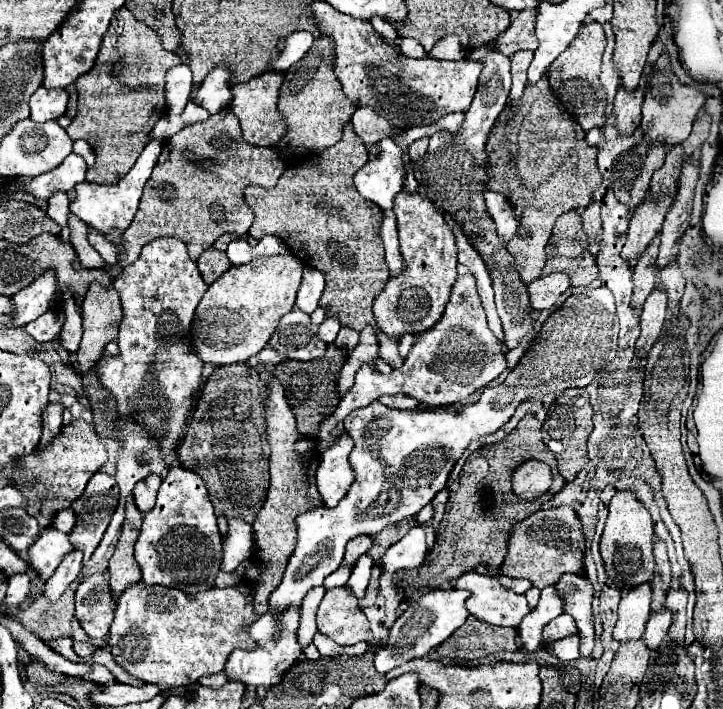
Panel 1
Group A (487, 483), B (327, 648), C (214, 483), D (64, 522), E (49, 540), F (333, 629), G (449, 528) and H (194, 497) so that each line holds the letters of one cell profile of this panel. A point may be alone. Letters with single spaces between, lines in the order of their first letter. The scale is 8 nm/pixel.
A G
B
C
D
E
F
H

